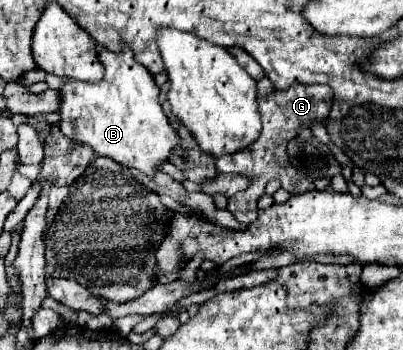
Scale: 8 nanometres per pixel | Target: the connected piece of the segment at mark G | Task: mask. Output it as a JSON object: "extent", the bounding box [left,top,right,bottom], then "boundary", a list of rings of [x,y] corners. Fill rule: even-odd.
{"extent":[217,83,333,225],"boundary":[[[295,83],[287,89],[277,89],[265,97],[259,97],[257,101],[259,101],[259,113],[263,121],[263,129],[257,141],[251,143],[247,149],[241,149],[233,155],[223,155],[217,159],[219,173],[237,173],[249,179],[249,187],[237,193],[235,197],[229,197],[229,203],[227,203],[227,211],[231,211],[241,225],[251,225],[257,219],[257,199],[263,195],[267,181],[279,181],[281,187],[289,191],[291,195],[303,195],[307,191],[313,191],[311,185],[305,189],[305,185],[297,181],[295,167],[291,165],[287,155],[287,145],[299,133],[299,127],[313,129],[315,123],[323,123],[327,119],[331,111],[331,103],[333,103],[333,93],[331,93],[331,87],[327,85]]]}

